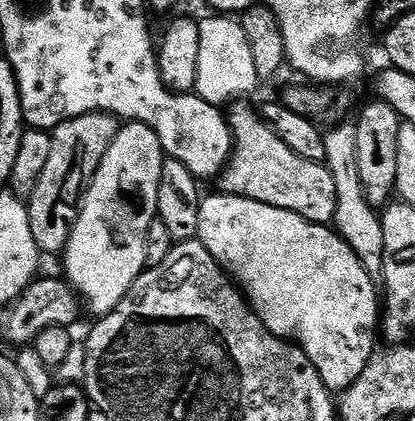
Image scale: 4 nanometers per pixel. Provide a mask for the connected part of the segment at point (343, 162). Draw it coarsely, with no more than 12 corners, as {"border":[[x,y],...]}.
{"border":[[353,127],[327,131],[339,238],[384,281],[379,209],[364,198]]}

